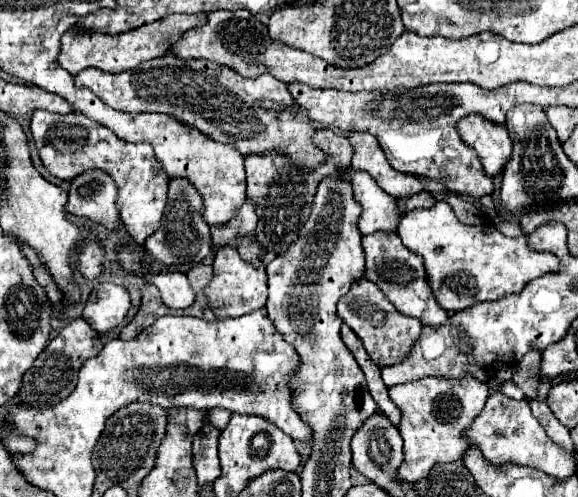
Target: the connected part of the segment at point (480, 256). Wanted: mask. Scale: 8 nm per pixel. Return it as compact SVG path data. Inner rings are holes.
M437 202L429 210L407 212L397 234L411 252L423 256L429 286L447 312L461 312L477 302L517 294L533 278L559 270L559 260L549 252L533 252L525 236L507 238L493 224L461 224L447 202Z

